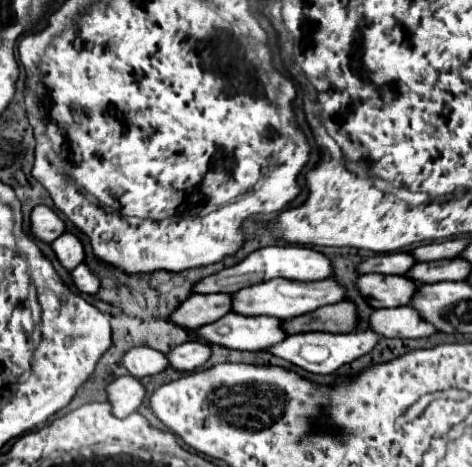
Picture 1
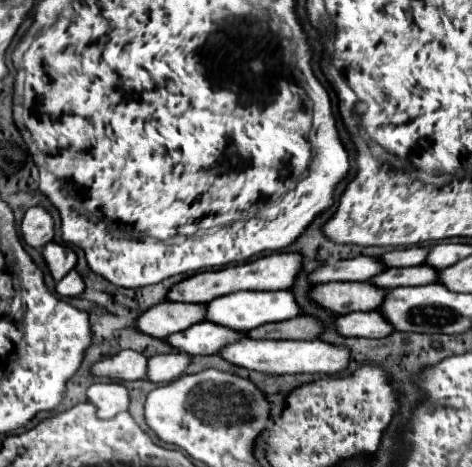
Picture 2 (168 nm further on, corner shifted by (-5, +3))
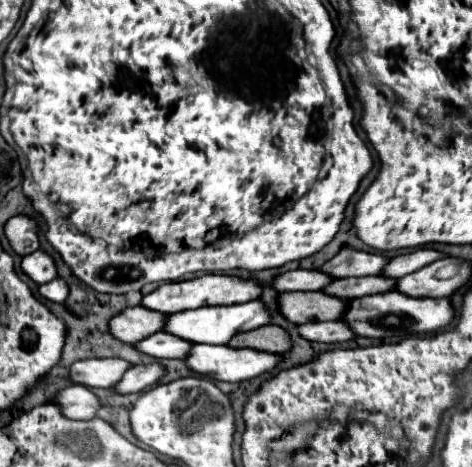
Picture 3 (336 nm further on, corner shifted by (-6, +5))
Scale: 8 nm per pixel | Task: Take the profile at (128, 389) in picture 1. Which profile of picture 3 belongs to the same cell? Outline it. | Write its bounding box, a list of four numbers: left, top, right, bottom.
[55,384,101,420]

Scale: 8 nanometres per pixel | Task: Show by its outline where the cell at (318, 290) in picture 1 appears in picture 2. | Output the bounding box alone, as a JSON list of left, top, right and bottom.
[206,290,300,332]

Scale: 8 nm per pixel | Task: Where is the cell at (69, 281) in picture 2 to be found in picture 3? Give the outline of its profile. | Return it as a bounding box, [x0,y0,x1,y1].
[39,278,69,302]

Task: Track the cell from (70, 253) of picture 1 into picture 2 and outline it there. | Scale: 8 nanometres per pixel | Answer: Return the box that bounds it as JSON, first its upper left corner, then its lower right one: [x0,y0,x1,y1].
[42,242,76,282]

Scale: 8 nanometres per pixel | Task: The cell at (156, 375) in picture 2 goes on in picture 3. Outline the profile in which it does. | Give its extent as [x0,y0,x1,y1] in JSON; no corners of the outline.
[115,362,165,394]

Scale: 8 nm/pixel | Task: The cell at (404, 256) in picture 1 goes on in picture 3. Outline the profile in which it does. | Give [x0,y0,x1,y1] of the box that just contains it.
[273,270,331,292]

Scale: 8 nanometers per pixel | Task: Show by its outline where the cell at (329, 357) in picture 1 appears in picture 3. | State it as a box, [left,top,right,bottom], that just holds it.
[187,344,283,382]

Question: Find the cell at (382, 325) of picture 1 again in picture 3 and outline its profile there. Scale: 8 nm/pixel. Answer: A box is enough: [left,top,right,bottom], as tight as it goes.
[299,318,355,344]

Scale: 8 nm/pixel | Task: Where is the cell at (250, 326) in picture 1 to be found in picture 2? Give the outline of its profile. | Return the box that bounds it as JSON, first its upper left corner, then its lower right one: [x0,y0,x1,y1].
[166,322,244,356]

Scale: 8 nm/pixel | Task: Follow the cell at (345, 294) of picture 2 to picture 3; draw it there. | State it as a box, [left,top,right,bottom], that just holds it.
[279,292,349,324]

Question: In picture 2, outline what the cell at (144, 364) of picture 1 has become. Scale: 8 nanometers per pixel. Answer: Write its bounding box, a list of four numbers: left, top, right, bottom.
[90,350,148,382]

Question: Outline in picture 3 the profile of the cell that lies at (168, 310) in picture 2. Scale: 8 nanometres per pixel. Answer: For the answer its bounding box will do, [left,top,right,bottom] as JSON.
[109,306,167,344]

